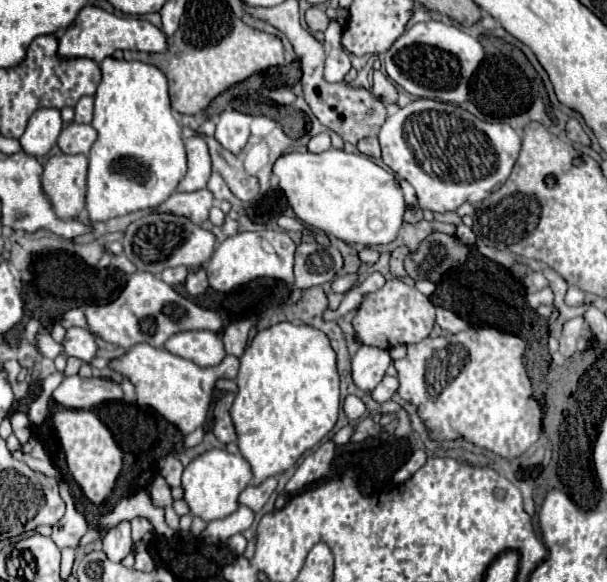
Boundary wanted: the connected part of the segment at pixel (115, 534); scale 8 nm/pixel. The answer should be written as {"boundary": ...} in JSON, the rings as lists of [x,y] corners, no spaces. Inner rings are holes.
{"boundary":[[[122,521],[120,525],[116,525],[114,529],[108,531],[108,535],[104,537],[104,553],[110,561],[120,563],[132,547],[132,537],[130,537],[130,523]]]}

